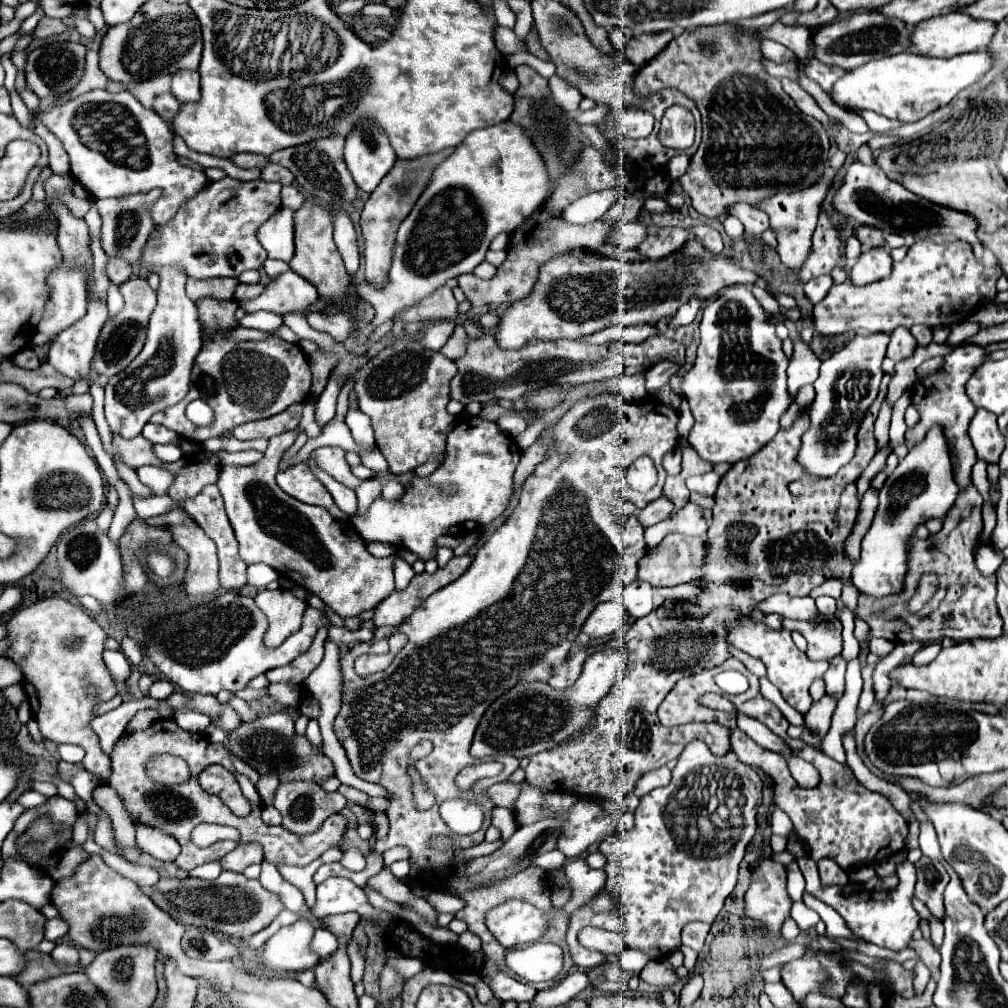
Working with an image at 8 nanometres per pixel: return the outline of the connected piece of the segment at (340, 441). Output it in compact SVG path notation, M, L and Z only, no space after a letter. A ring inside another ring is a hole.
M348 380L338 396L338 410L336 410L336 416L322 428L320 436L316 438L310 438L300 450L298 454L292 458L292 464L290 466L296 466L300 462L306 462L310 452L320 448L320 446L340 446L344 450L354 450L354 452L360 452L360 446L354 442L348 426L344 424L344 414L348 410L348 394L352 390L352 382Z

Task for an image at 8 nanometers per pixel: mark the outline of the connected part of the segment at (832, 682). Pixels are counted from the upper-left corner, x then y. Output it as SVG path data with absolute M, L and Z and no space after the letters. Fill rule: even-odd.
M838 654L830 660L830 666L824 674L824 682L826 682L826 692L832 694L834 698L842 696L844 690L844 672L846 672L846 660Z

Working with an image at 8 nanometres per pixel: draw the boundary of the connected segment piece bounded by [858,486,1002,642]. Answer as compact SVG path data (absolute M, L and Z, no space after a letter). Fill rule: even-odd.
M968 486L968 490L962 490L958 494L956 504L944 518L944 528L936 536L930 536L928 540L912 538L912 562L906 574L906 590L898 596L884 598L884 602L872 602L872 598L864 598L860 594L858 616L866 620L866 624L870 626L870 634L892 642L932 642L940 636L952 636L956 642L964 642L970 638L1002 636L1002 618L996 608L996 576L980 576L972 556L972 548L976 546L976 536L980 528L982 496L976 492L974 486ZM926 572L934 572L938 576L938 586L944 586L946 594L928 614L924 614L924 610L914 614L908 610L908 600L914 596L920 576Z

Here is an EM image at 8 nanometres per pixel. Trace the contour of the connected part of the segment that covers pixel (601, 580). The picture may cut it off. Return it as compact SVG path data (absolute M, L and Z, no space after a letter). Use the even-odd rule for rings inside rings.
M606 394L606 396L600 396L600 398L588 398L588 400L582 400L582 402L578 402L576 406L572 406L572 408L560 418L560 422L554 426L554 430L550 432L548 438L554 440L554 446L552 446L548 458L546 458L542 464L538 464L536 470L534 470L534 474L526 480L524 490L522 490L522 494L520 494L520 504L518 504L518 508L516 508L516 510L512 512L512 516L510 516L492 536L490 536L490 540L478 550L478 554L476 554L472 566L470 566L456 582L452 582L452 584L444 586L442 590L434 592L432 596L428 596L428 598L420 604L420 608L416 608L416 610L410 614L410 618L406 618L398 628L376 628L372 642L368 642L368 644L356 644L352 650L348 650L348 652L340 658L340 668L342 668L342 678L344 678L344 682L342 682L342 698L344 698L344 702L342 702L342 708L340 708L336 720L334 720L334 732L336 732L336 738L340 740L342 748L346 750L346 756L348 756L348 760L350 760L350 764L352 764L354 774L356 774L358 778L362 778L362 780L372 780L372 782L380 784L380 786L386 788L386 792L390 794L390 798L388 798L388 808L386 808L386 816L388 816L388 820L390 820L390 830L388 830L388 836L386 836L386 838L376 840L376 846L372 846L372 850L370 850L368 856L366 856L366 868L364 868L362 872L338 870L338 864L336 864L336 866L334 866L334 864L324 864L324 866L320 868L320 874L318 874L318 872L314 874L314 882L316 882L316 884L324 882L324 880L330 878L330 876L344 876L344 878L350 878L356 886L364 886L366 880L368 880L370 876L374 876L374 874L380 872L380 856L382 856L382 852L384 852L386 848L398 846L398 844L408 846L408 850L410 850L410 864L412 864L412 866L418 866L422 872L426 872L426 862L440 862L438 866L448 866L448 868L452 868L452 872L456 872L456 870L460 870L460 868L466 866L466 862L456 862L452 852L436 852L436 850L432 850L432 848L428 846L428 840L434 838L434 836L438 836L438 834L444 834L444 836L450 836L458 848L470 848L470 846L474 846L474 844L480 844L480 842L482 842L482 834L484 834L486 828L490 826L490 820L492 820L492 814L490 814L490 812L492 812L492 808L494 808L494 804L492 804L492 800L488 798L486 790L488 790L492 784L496 784L496 782L506 782L508 776L510 776L514 770L520 768L520 760L518 760L518 758L514 758L514 756L504 756L504 762L502 762L502 764L506 766L504 772L502 772L500 776L492 778L490 782L476 782L468 792L462 792L462 790L454 784L454 778L456 778L456 774L458 774L462 768L466 768L466 766L470 766L470 764L478 764L478 760L472 758L468 750L470 750L472 734L474 734L474 730L476 730L476 726L478 726L478 722L480 722L484 710L488 708L488 702L492 702L492 698L498 698L504 690L512 688L518 680L526 680L526 682L546 680L546 678L548 678L548 668L550 668L552 664L562 662L562 660L568 656L568 650L570 650L572 642L576 640L576 636L580 634L582 624L586 622L588 614L590 614L600 602L606 602L606 600L612 600L612 598L620 596L622 588L628 586L628 584L632 584L632 582L636 580L638 560L640 560L640 558L646 554L646 550L648 550L648 544L646 544L646 538L644 538L644 526L640 524L640 520L638 520L636 516L630 518L628 522L620 522L620 520L614 520L612 514L610 514L610 500L612 500L612 496L616 496L618 492L624 492L624 490L626 490L626 484L624 484L624 470L626 470L638 456L642 456L642 454L648 454L650 458L654 458L654 464L656 464L656 468L658 468L658 484L650 490L650 494L634 494L634 492L628 492L628 496L632 498L632 502L634 502L638 508L644 508L648 502L652 502L652 500L656 500L656 498L662 496L662 486L664 486L664 478L666 478L666 470L662 468L662 458L664 458L666 452L674 450L676 444L678 444L678 432L676 432L678 414L676 414L676 410L670 408L670 406L666 406L666 404L654 404L650 412L644 412L642 406L644 406L644 404L626 402L624 398L614 396L614 394ZM396 630L398 630L398 632L404 632L404 634L408 636L408 644L396 654L394 662L392 662L384 672L380 672L380 674L370 674L370 676L366 676L366 678L360 678L360 676L354 672L354 660L360 656L360 652L362 652L360 648L362 648L362 646L372 646L374 642L384 642L384 640L386 640L392 632L396 632ZM424 738L426 738L426 740L432 740L434 750L432 750L426 758L418 760L414 766L416 766L416 770L420 772L420 776L424 778L424 784L426 784L428 792L434 794L436 804L434 804L430 810L426 810L426 812L418 812L418 810L414 808L414 804L412 804L412 798L410 798L410 784L408 784L406 766L408 766L408 750L410 750L414 744L418 744L420 740L424 740ZM454 796L456 796L456 798L478 800L478 802L484 806L486 820L484 820L482 828L478 830L478 834L470 834L470 836L452 834L452 830L450 830L450 828L446 826L446 822L440 818L438 806L440 806L446 798L454 798Z

